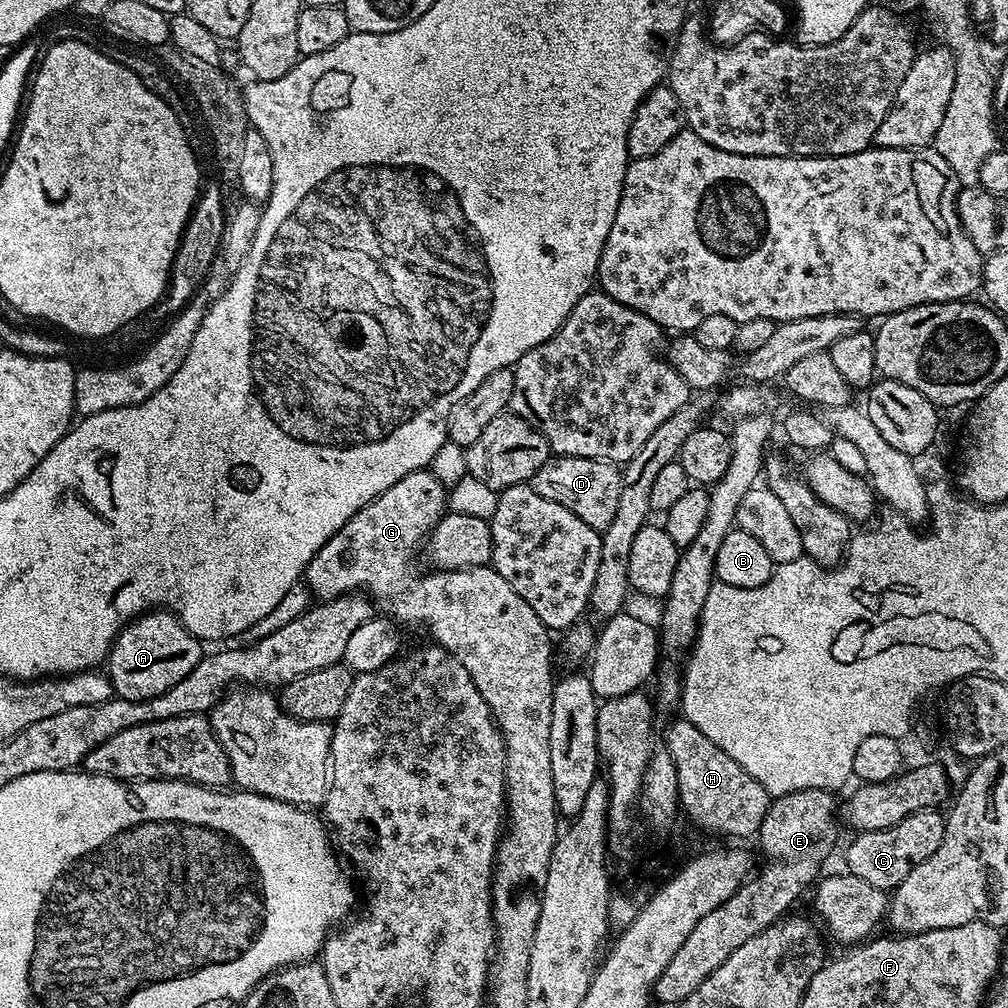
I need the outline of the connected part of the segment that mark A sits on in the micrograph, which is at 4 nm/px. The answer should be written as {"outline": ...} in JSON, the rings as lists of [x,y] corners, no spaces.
{"outline":[[[149,610],[121,628],[106,661],[106,675],[112,691],[121,700],[154,698],[170,686],[178,686],[202,655],[201,641],[185,632],[180,617],[167,610]]]}

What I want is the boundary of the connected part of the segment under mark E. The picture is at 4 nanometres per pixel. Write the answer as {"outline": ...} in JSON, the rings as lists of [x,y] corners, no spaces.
{"outline":[[[803,788],[785,796],[777,796],[769,803],[766,818],[762,818],[762,826],[758,833],[760,848],[768,859],[764,869],[760,873],[757,871],[749,875],[744,885],[733,896],[726,898],[722,906],[710,910],[710,914],[706,914],[706,918],[702,918],[702,922],[698,922],[698,926],[690,930],[690,938],[682,942],[682,950],[674,954],[670,966],[666,966],[666,970],[658,978],[654,989],[655,999],[660,999],[664,1004],[679,1006],[686,998],[690,998],[690,994],[694,994],[694,990],[698,990],[698,986],[702,986],[702,982],[706,982],[706,978],[710,978],[710,974],[714,974],[714,970],[718,970],[718,966],[722,966],[722,962],[726,962],[726,958],[730,958],[730,954],[734,954],[734,950],[742,946],[742,942],[750,942],[750,938],[762,934],[762,930],[770,927],[775,920],[781,919],[791,909],[788,907],[803,894],[804,887],[813,879],[812,884],[821,875],[820,867],[836,844],[838,800],[836,804],[832,796],[835,795],[823,788]]]}

